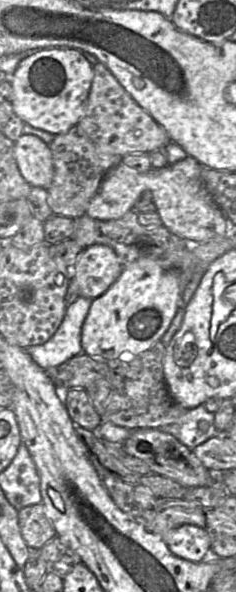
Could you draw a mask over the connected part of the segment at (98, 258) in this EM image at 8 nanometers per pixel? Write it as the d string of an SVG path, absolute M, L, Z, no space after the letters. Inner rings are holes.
M94 244L80 253L71 268L71 279L77 285L79 296L95 299L114 284L123 267L111 247Z

